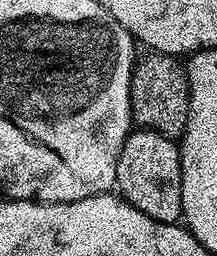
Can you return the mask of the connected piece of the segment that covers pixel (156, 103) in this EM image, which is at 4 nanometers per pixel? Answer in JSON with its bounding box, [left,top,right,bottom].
[131,52,189,140]

